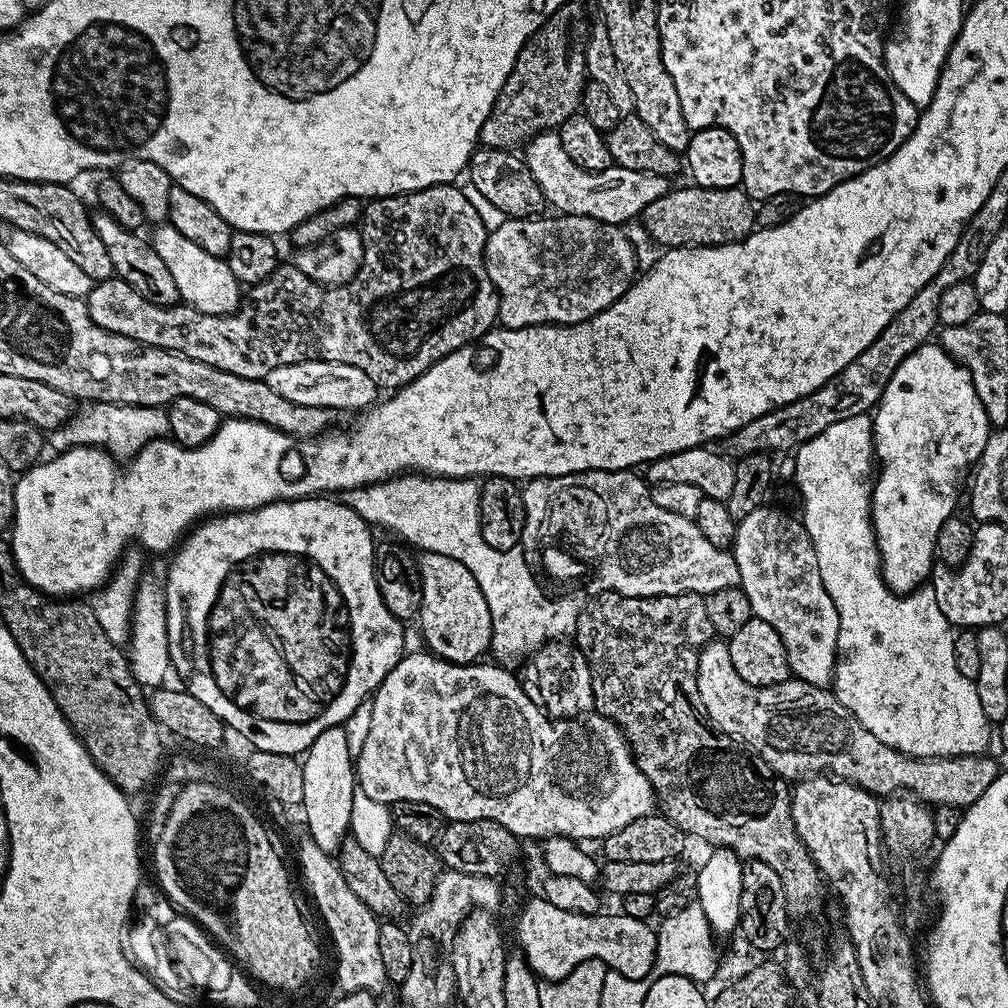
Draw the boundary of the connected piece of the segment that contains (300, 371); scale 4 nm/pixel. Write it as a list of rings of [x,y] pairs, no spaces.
[[[303,360],[297,364],[278,366],[270,370],[266,379],[270,390],[282,394],[282,398],[288,399],[289,402],[298,402],[298,406],[367,410],[378,400],[376,383],[374,378],[370,378],[370,374],[366,374],[366,370],[358,370],[358,366],[346,366],[338,362]]]

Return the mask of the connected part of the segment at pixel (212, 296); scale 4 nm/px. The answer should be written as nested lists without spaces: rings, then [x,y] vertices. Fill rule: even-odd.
[[[160,226],[150,236],[152,248],[166,262],[166,270],[170,270],[174,278],[174,286],[178,286],[180,300],[190,308],[196,308],[203,316],[229,316],[242,303],[242,285],[234,278],[227,259],[206,254],[202,246],[190,242],[190,238],[182,238],[178,230],[171,226]]]

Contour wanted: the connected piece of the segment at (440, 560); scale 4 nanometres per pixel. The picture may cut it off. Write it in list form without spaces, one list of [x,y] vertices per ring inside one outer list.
[[[424,552],[419,557],[418,567],[420,570],[420,580],[422,581],[422,606],[418,617],[420,632],[424,635],[427,651],[432,655],[440,657],[441,660],[448,660],[452,664],[474,664],[481,659],[483,652],[487,653],[492,646],[492,619],[490,618],[490,606],[486,606],[486,598],[482,598],[482,590],[458,562],[458,558],[450,558],[446,554],[437,552]]]

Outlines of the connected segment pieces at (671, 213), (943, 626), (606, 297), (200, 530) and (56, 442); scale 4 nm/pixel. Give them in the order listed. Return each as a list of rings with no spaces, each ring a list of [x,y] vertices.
[[[673,187],[662,198],[654,198],[650,206],[646,206],[642,213],[644,228],[652,240],[661,244],[661,249],[669,248],[709,248],[719,244],[735,244],[738,240],[745,240],[756,228],[757,205],[748,197],[743,187],[735,188],[688,188]]]
[[[867,412],[854,414],[850,418],[842,418],[842,422],[834,422],[834,426],[826,426],[822,434],[807,440],[794,452],[797,468],[794,477],[794,484],[800,487],[800,496],[804,499],[804,516],[802,523],[810,534],[810,542],[814,542],[814,554],[818,554],[818,574],[822,574],[822,586],[826,586],[826,594],[834,602],[838,610],[838,622],[840,633],[838,634],[838,646],[836,647],[836,674],[832,677],[831,687],[836,697],[878,738],[878,742],[886,742],[894,750],[898,750],[903,756],[917,756],[918,758],[930,758],[931,756],[979,756],[987,753],[988,749],[988,728],[990,722],[986,714],[982,714],[982,702],[978,702],[978,690],[970,678],[962,678],[957,664],[954,663],[954,642],[956,632],[953,624],[942,614],[938,606],[934,590],[930,586],[921,586],[914,592],[897,594],[891,592],[884,578],[880,574],[880,552],[876,549],[876,535],[872,529],[872,485],[874,483],[874,449],[872,446],[872,416]]]
[[[560,214],[557,220],[544,220],[545,218],[504,218],[501,224],[489,231],[488,241],[484,247],[484,269],[490,274],[490,282],[494,282],[496,293],[500,299],[499,323],[505,328],[525,328],[531,324],[577,324],[594,318],[602,310],[606,310],[614,302],[618,302],[626,294],[626,290],[637,279],[636,248],[628,241],[625,229],[618,224],[607,224],[589,216],[570,216]]]
[[[327,495],[310,496],[302,500],[276,500],[272,504],[263,504],[260,508],[251,508],[249,512],[230,512],[227,514],[217,514],[211,518],[205,519],[203,522],[195,525],[180,541],[175,549],[174,555],[171,557],[172,565],[166,571],[166,579],[164,581],[164,593],[166,594],[166,630],[168,631],[168,645],[170,646],[170,658],[172,659],[172,668],[181,676],[183,687],[190,694],[194,694],[194,698],[198,698],[198,702],[202,702],[202,706],[210,706],[210,710],[214,710],[214,714],[218,714],[218,718],[229,729],[232,728],[236,732],[241,732],[246,739],[253,745],[251,746],[257,752],[269,752],[270,754],[286,754],[287,756],[299,757],[301,754],[307,753],[308,747],[314,742],[314,738],[318,738],[318,734],[322,734],[322,730],[327,728],[341,727],[354,714],[354,710],[358,710],[358,706],[362,706],[380,687],[381,682],[386,678],[386,674],[390,674],[390,670],[394,670],[394,666],[400,661],[401,656],[405,655],[404,648],[404,628],[405,625],[398,619],[394,618],[394,614],[390,614],[390,610],[386,610],[386,602],[382,602],[382,594],[378,590],[378,582],[376,581],[376,544],[372,540],[373,529],[367,520],[363,520],[359,511],[355,507],[347,508],[344,504],[339,504],[336,498],[329,498]]]
[[[93,403],[84,413],[73,415],[63,428],[56,428],[47,437],[46,444],[53,453],[70,448],[103,448],[113,458],[131,458],[141,452],[152,440],[169,435],[168,414],[164,408],[135,408],[129,404]]]

